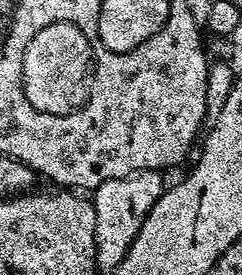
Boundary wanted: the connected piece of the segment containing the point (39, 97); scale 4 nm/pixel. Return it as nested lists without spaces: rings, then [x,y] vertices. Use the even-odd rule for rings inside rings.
[[[55,25],[47,31],[43,31],[29,47],[27,58],[25,58],[25,76],[17,75],[17,91],[19,91],[19,99],[23,103],[23,107],[27,105],[33,111],[31,119],[33,123],[39,123],[39,131],[41,129],[53,129],[61,123],[67,123],[69,117],[47,117],[47,111],[67,111],[69,107],[73,107],[75,103],[81,101],[81,95],[75,95],[79,91],[79,83],[81,83],[81,75],[83,75],[83,65],[85,65],[85,43],[83,37],[65,25]]]

